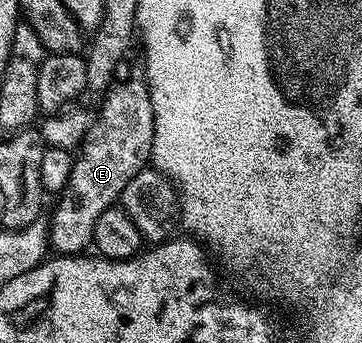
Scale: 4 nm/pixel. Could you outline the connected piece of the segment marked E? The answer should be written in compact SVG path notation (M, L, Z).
M112 86L102 97L103 105L99 108L99 117L98 114L94 117L92 126L85 134L82 145L78 149L73 174L62 192L58 193L59 202L52 210L51 216L49 212L47 238L50 247L58 255L73 256L82 253L86 249L83 247L91 244L93 226L97 226L97 218L101 218L101 214L105 214L105 210L116 207L125 186L132 182L138 172L148 167L153 150L153 130L155 129L153 102L149 98L149 90L146 86L127 87L131 86Z

